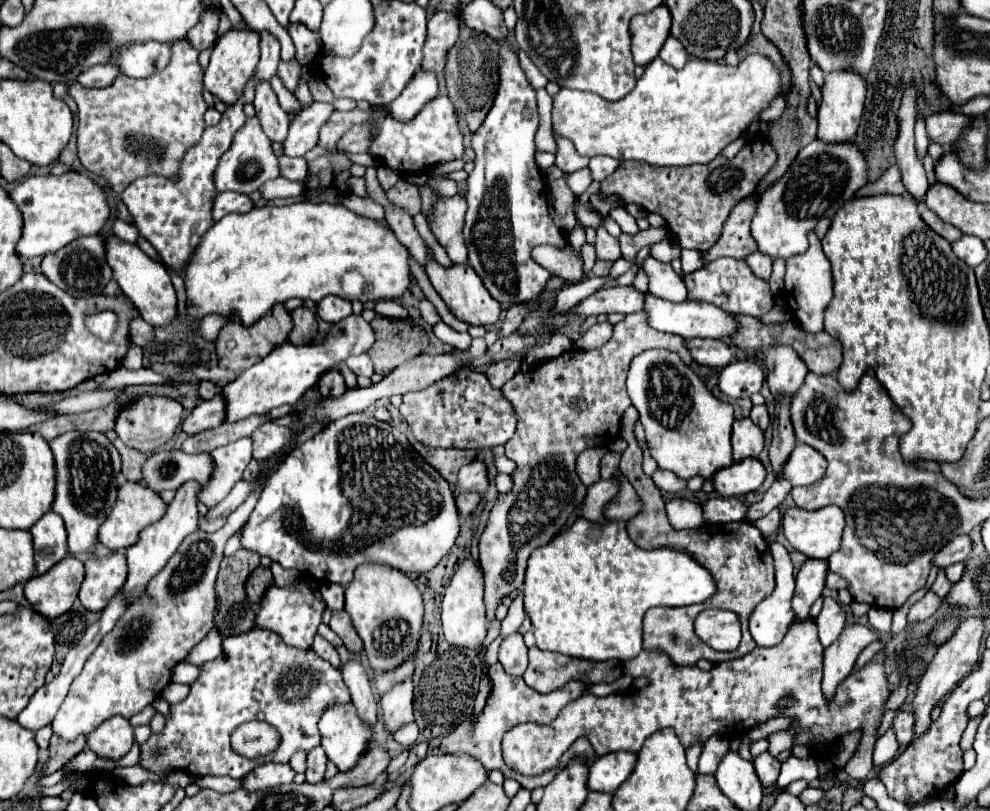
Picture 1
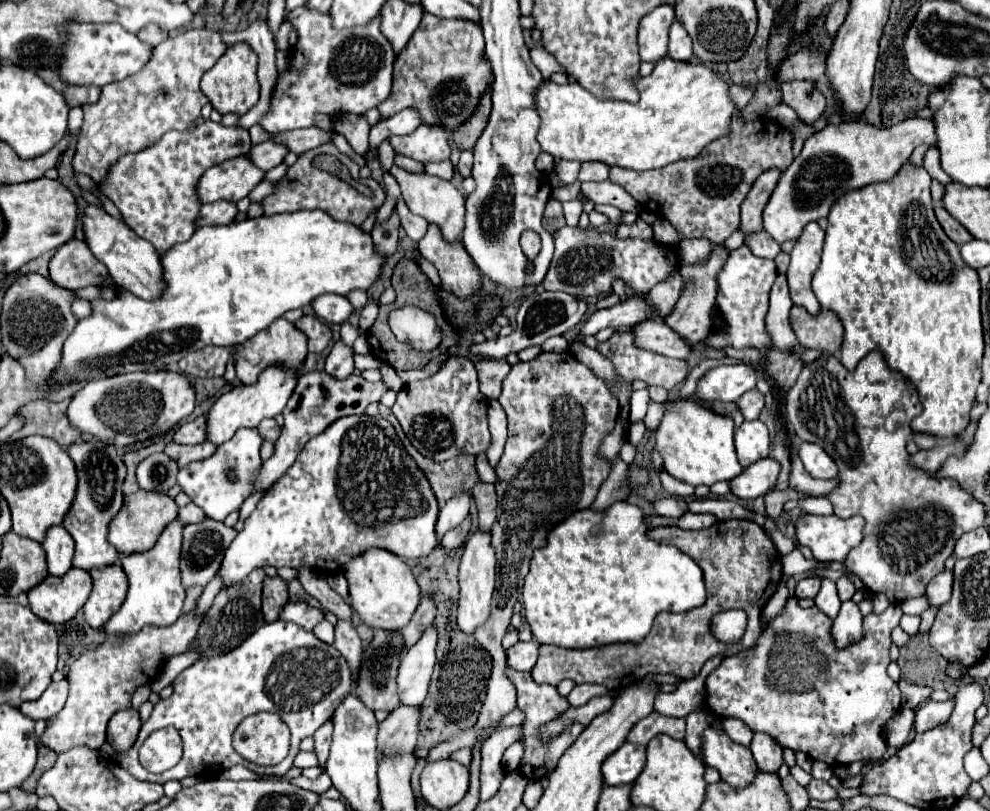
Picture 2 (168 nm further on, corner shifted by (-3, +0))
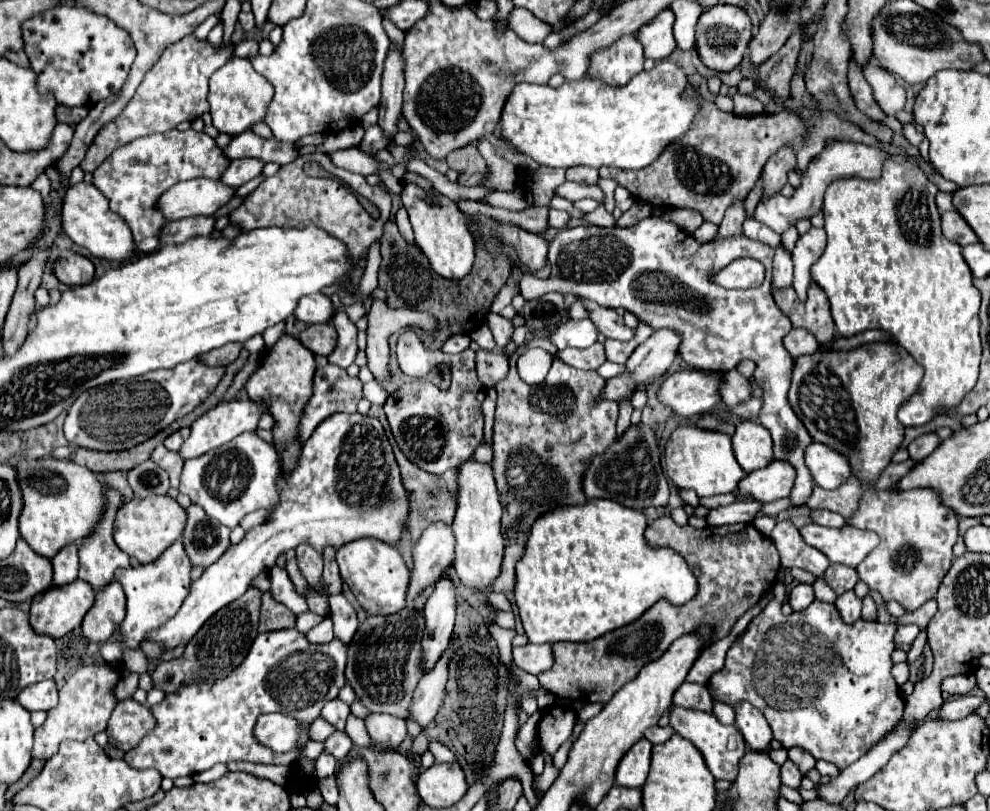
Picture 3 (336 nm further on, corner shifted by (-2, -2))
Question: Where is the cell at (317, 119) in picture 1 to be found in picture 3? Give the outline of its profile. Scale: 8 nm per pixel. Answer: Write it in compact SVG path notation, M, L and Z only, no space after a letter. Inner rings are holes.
M242 158L242 160L232 160L228 170L224 172L224 176L220 178L224 184L228 186L242 186L246 184L248 180L252 180L254 176L262 174L262 168L264 168L264 162L262 160L254 160L254 158Z

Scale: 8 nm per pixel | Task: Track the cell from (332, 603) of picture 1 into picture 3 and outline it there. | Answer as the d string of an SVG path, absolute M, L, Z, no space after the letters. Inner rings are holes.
M334 560L324 562L324 582L326 582L330 594L342 592L342 578L340 578L340 572L338 572L338 564Z

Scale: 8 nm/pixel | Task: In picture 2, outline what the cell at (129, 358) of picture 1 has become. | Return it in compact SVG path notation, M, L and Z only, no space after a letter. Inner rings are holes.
M73 298L71 302L71 310L77 318L85 318L85 314L91 314L91 308L89 308L89 302L83 300L83 298Z

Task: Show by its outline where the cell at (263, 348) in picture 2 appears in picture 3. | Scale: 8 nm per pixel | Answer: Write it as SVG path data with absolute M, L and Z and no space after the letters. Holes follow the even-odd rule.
M282 334L278 342L266 350L264 360L260 366L254 370L250 380L246 382L246 392L250 400L266 400L270 406L270 414L276 418L276 428L274 428L274 448L282 450L282 470L284 478L292 472L292 468L298 462L300 448L298 448L298 418L302 416L302 408L306 406L306 400L312 394L312 376L316 370L314 354L294 336Z

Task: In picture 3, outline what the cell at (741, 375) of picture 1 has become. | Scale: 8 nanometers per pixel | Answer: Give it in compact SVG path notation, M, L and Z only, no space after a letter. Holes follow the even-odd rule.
M694 368L668 374L660 386L658 398L684 418L710 412L722 400L724 372L702 372Z

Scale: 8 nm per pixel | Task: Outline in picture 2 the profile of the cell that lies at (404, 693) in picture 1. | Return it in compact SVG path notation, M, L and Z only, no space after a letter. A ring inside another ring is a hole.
M431 622L423 630L419 642L407 650L399 666L397 686L401 704L419 706L425 700L427 686L435 668L435 648L437 648L437 628L435 622Z

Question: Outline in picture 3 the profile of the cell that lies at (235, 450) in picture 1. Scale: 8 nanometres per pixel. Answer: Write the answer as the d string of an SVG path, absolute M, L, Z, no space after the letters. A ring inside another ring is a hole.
M242 432L228 444L214 448L200 458L184 462L180 476L180 492L190 496L192 504L204 508L204 512L224 526L238 526L240 518L248 512L266 508L272 510L278 504L278 488L274 484L278 476L278 452L266 444L256 432Z

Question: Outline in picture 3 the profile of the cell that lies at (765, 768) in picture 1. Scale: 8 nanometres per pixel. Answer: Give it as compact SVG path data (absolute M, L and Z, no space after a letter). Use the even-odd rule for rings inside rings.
M740 702L736 706L736 726L738 726L740 734L744 736L746 744L750 746L750 750L770 752L770 744L772 744L774 736L772 736L772 730L770 730L766 718L762 716L762 712L758 712L748 702Z

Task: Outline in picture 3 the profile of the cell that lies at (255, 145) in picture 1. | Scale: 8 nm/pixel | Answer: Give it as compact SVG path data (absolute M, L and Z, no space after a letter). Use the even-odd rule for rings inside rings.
M194 178L166 190L158 202L158 208L168 220L214 214L218 208L228 204L234 194L236 190L220 180Z

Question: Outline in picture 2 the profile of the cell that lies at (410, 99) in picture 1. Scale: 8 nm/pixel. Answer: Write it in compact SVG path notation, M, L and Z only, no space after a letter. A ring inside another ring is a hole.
M401 110L399 114L381 120L379 124L371 126L371 146L379 146L383 140L387 140L389 136L403 136L403 134L411 134L415 128L419 128L419 114L415 114L415 110Z

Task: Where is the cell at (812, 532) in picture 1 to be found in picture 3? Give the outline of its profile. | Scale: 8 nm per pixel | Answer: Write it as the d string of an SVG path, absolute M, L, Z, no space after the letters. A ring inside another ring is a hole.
M808 524L800 530L800 534L806 544L826 554L830 562L846 564L850 568L856 568L868 556L868 552L880 542L876 532L858 530L852 526L828 528L818 524Z

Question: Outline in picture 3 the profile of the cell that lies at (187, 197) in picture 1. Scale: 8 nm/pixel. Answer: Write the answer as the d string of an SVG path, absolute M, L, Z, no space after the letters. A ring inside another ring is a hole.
M168 130L164 134L136 138L114 150L112 156L96 168L92 184L110 200L110 210L126 220L134 234L138 252L150 254L158 250L158 232L168 222L160 208L156 208L158 196L162 196L170 186L190 178L222 178L222 172L226 172L228 166L230 160L222 156L222 148L206 132Z

